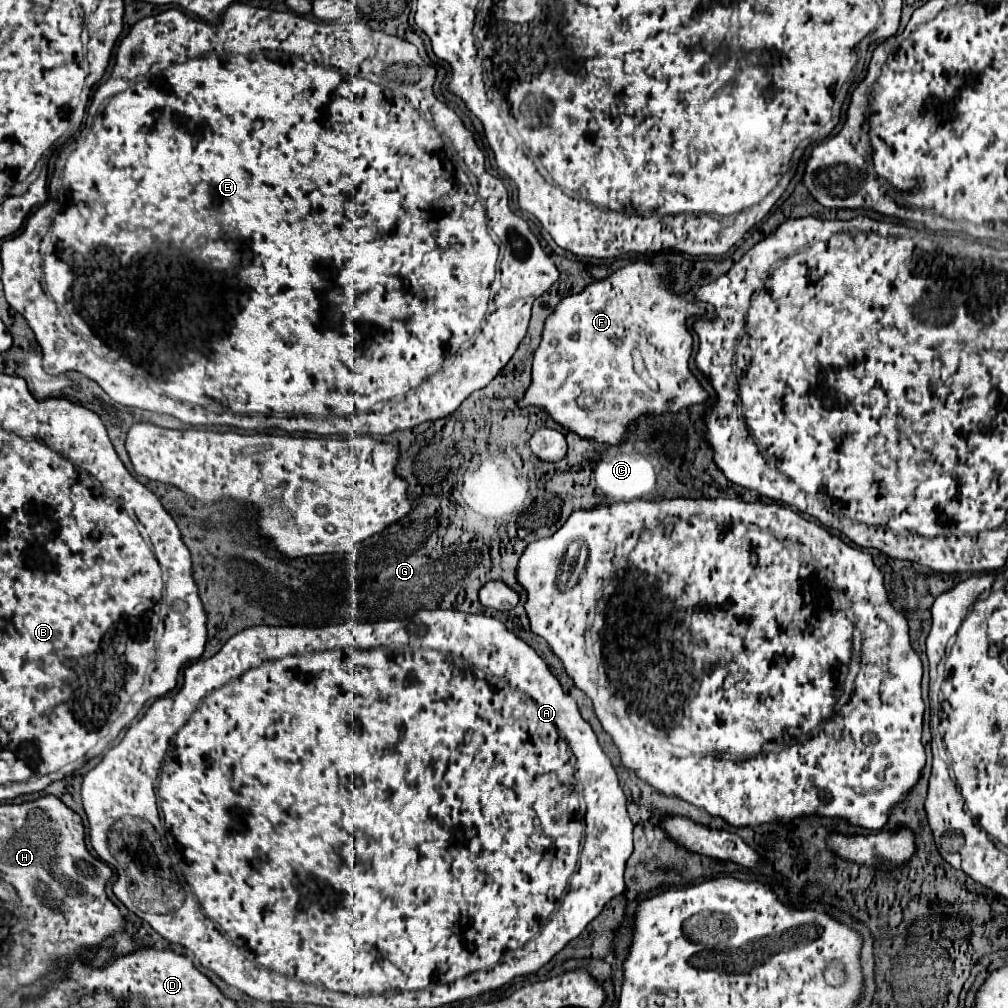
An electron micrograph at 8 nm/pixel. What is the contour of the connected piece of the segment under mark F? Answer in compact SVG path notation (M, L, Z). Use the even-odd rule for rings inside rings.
M663 260L633 262L583 292L563 298L545 322L543 338L533 358L533 384L519 406L537 404L581 438L619 444L629 426L643 414L661 414L705 402L707 392L689 370L691 334L685 326L687 316L705 314L705 310L701 304L689 304L667 288L663 284L667 274L669 264Z

